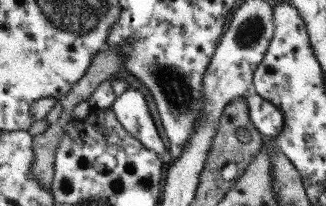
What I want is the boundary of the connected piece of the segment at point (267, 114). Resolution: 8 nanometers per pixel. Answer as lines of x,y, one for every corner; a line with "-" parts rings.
251,95
246,98
246,102
250,105
250,116
258,130
264,137
274,138
283,131
284,115
281,109
278,108
274,102
269,101
267,98
261,97
261,95

